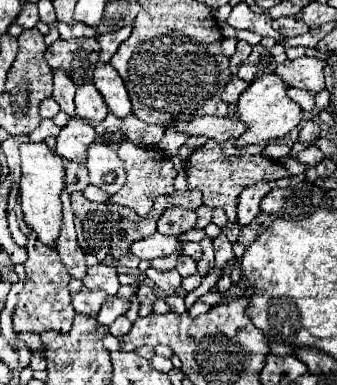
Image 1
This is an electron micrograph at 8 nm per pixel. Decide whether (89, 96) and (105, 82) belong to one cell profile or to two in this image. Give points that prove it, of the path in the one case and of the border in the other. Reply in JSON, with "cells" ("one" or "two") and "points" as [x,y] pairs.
{"cells":"two","points":[[92,83],[103,96],[110,112]]}

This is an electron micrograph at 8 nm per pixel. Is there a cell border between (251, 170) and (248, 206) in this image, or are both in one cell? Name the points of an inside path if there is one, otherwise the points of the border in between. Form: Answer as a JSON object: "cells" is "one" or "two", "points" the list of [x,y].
{"cells":"two","points":[[238,223],[237,205],[239,195],[245,187],[262,180],[279,180],[290,175]]}

